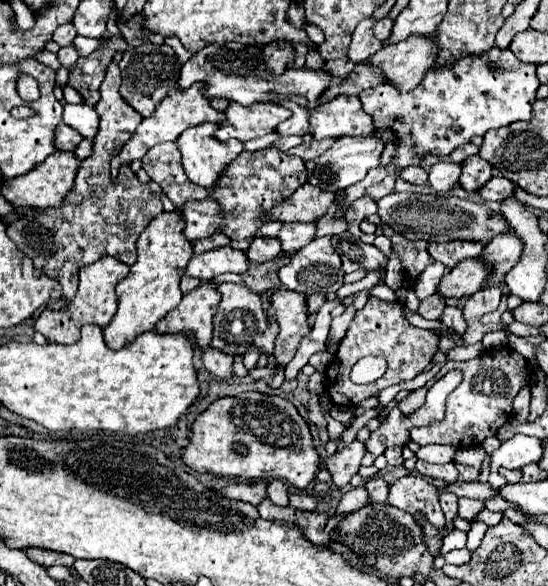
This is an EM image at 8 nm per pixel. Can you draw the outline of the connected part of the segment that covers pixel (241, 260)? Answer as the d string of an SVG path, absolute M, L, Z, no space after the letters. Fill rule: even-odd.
M221 246L203 254L195 254L187 268L185 274L199 278L201 282L211 280L213 276L225 274L225 272L245 272L245 268L249 268L249 260L245 256L245 252L241 250L233 250L229 246Z

